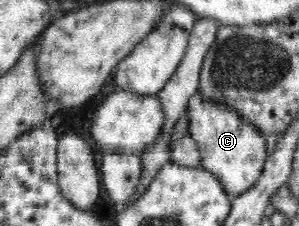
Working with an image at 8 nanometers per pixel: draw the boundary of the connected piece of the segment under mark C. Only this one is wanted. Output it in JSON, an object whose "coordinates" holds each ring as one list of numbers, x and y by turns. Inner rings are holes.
{"coordinates":[[200,90,189,98,185,115,189,120,189,134,199,146,202,168,216,176,216,180,220,181,230,198,254,186,263,172,268,156,264,135,258,129,252,128,252,125,245,124,244,120,240,120,240,115,228,109,228,105,204,100]]}

